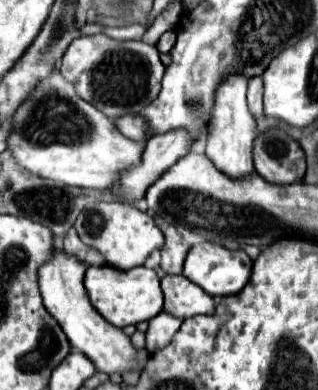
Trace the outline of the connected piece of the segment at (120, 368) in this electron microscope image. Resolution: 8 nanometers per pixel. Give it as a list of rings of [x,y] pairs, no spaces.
[[[56,250],[52,260],[40,266],[40,272],[38,272],[40,292],[44,298],[46,310],[58,320],[66,338],[70,340],[70,346],[82,352],[88,360],[92,360],[98,372],[112,374],[112,372],[124,372],[124,370],[134,370],[134,368],[142,370],[148,360],[148,352],[134,350],[134,346],[130,344],[130,338],[120,328],[114,328],[110,322],[106,322],[100,316],[100,312],[90,304],[88,292],[82,282],[84,272],[86,272],[86,266],[82,262]]]

